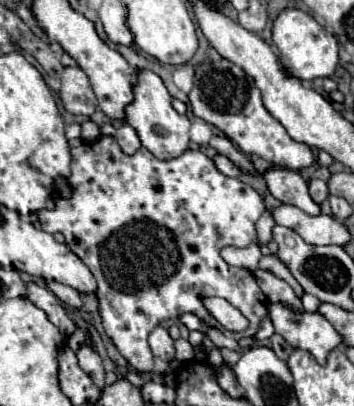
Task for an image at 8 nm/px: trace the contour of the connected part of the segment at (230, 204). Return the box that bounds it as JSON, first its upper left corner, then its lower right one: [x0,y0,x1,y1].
[38,136,268,374]

